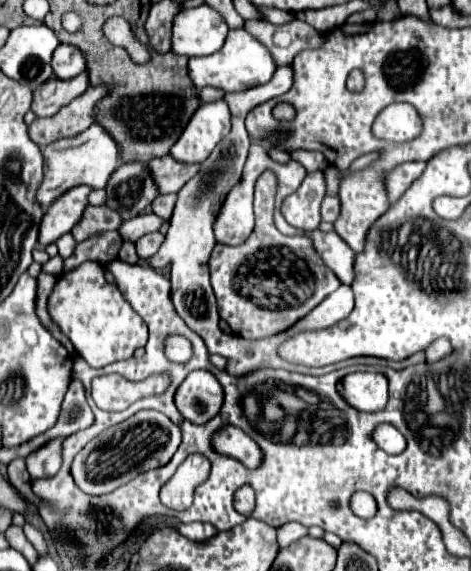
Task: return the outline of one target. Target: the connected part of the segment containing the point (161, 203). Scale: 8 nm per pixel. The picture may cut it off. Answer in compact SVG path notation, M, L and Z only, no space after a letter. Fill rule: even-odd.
M157 195L155 201L151 203L153 207L153 213L163 217L163 219L169 219L171 213L173 213L173 205L175 205L175 195Z

